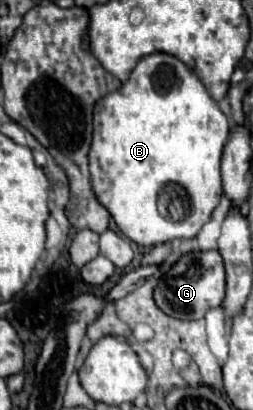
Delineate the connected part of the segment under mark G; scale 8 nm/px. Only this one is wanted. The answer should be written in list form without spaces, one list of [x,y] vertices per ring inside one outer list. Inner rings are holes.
[[[217,250],[183,254],[161,278],[153,292],[155,304],[169,316],[179,320],[199,320],[207,310],[217,308],[225,298],[225,268]]]

